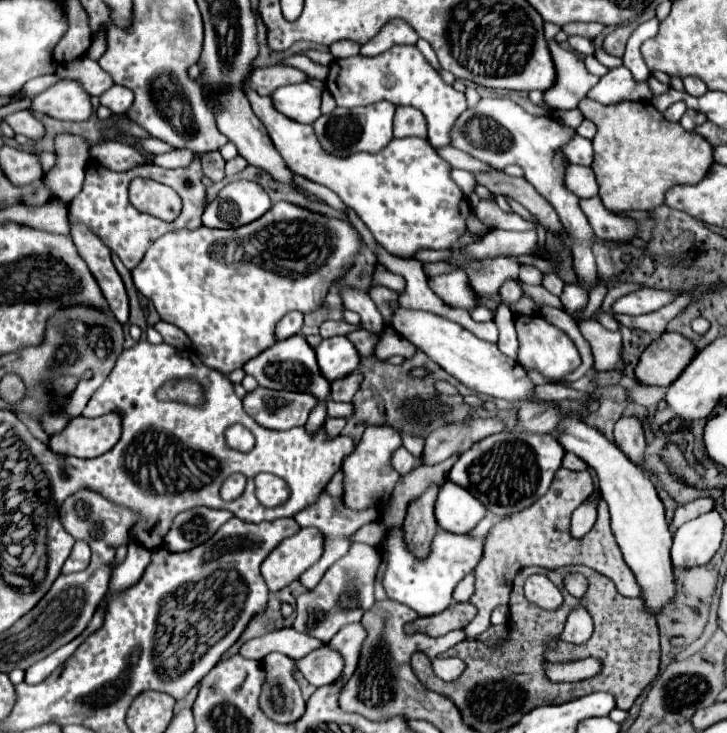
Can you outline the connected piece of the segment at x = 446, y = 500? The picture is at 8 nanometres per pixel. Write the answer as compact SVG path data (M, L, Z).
M446 480L436 498L436 522L452 534L468 534L484 516L486 508L466 488Z

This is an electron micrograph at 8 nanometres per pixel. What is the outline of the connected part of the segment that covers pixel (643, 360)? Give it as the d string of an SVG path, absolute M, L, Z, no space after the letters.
M662 334L652 342L640 356L640 362L634 370L636 380L646 386L668 388L676 376L688 366L696 354L690 340L678 334Z

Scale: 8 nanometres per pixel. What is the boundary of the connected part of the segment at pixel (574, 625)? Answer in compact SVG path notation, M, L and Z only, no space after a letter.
M579 606L569 614L559 639L573 644L582 644L591 637L592 633L593 620L587 610Z

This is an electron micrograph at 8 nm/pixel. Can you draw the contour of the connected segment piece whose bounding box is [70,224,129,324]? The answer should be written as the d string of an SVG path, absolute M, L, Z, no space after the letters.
M74 224L70 236L80 256L86 264L90 264L90 270L94 272L94 278L98 280L115 318L125 324L129 318L129 299L122 278L110 260L110 250L82 224Z

